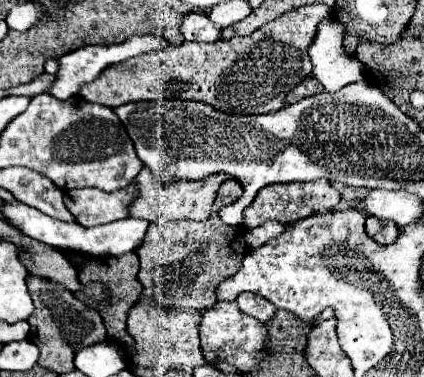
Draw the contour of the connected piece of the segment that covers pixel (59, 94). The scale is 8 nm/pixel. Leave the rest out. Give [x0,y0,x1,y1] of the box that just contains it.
[47,34,169,100]

